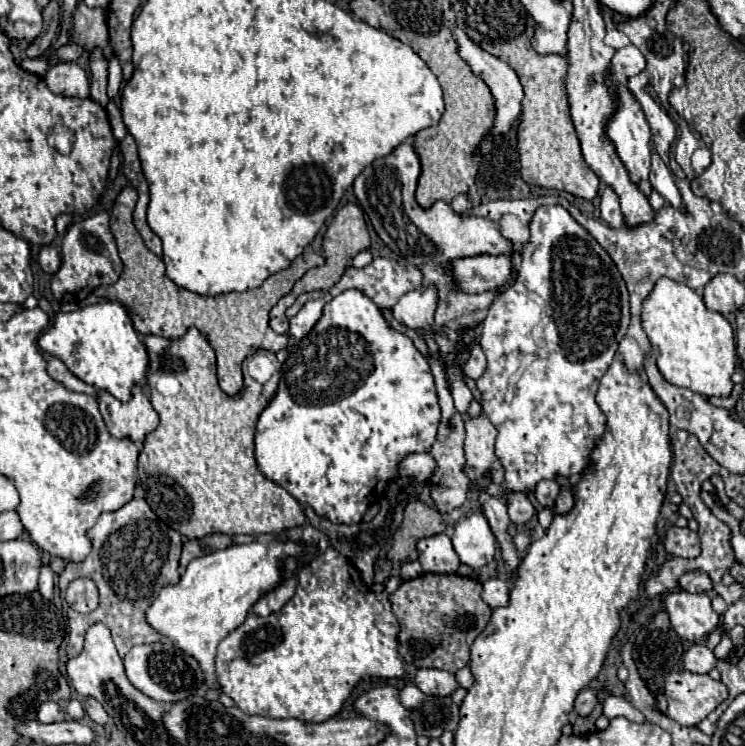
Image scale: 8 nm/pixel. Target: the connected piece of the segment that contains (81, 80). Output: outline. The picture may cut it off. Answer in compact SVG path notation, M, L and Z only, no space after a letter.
M63 62L53 66L45 82L53 94L63 94L63 96L77 96L77 98L87 98L89 96L89 78L87 72L77 66L75 62Z

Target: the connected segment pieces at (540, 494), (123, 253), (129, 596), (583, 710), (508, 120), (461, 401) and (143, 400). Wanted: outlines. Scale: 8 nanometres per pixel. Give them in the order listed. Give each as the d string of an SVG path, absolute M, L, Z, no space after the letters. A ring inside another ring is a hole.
M541 480L535 486L535 500L541 506L551 506L557 500L557 496L559 496L559 484L553 480Z
M127 186L119 192L113 210L111 210L111 232L117 242L119 258L123 262L123 272L119 280L111 286L99 286L97 296L107 296L109 300L117 300L129 310L129 316L133 320L133 328L139 334L155 334L163 338L179 338L195 326L201 334L205 334L207 342L215 350L217 356L217 378L219 386L225 394L235 396L243 386L241 376L241 362L251 356L259 348L267 350L281 350L288 343L286 334L277 334L269 328L269 310L277 304L279 298L283 298L291 286L299 280L301 274L305 274L307 268L315 268L323 264L323 256L313 252L311 248L305 248L301 256L297 256L287 270L279 270L271 274L259 288L247 290L247 292L227 292L217 296L201 296L193 294L185 288L179 288L175 282L171 282L165 276L165 264L159 256L151 254L147 246L143 244L139 232L133 226L133 208L137 202L137 190L133 186Z
M133 498L123 508L109 514L101 514L97 524L87 532L87 536L93 542L93 548L83 560L81 568L79 562L67 562L65 572L59 574L59 590L71 628L67 654L71 656L83 650L83 634L87 632L87 626L95 622L103 622L105 626L109 626L121 658L135 644L149 644L161 640L163 636L155 634L155 630L147 626L143 610L151 606L155 594L159 594L159 590L167 582L179 582L177 568L181 556L181 534L177 530L171 530L163 520L159 520L143 498ZM79 576L91 578L101 594L99 608L89 614L79 614L65 602L65 590L69 582Z
M585 688L585 690L577 696L577 700L575 700L575 712L577 712L579 716L589 716L591 710L595 708L595 704L597 704L597 694L595 694L595 690L593 690L593 688Z
M457 28L457 32L455 32L455 40L457 40L457 44L459 44L459 52L461 52L463 60L471 66L471 70L473 70L477 76L483 78L483 82L489 86L489 90L491 90L491 94L493 94L493 98L495 98L495 108L497 108L495 122L493 122L489 134L479 142L479 146L477 146L477 150L475 150L475 154L485 156L487 152L493 150L493 146L495 146L495 138L507 134L507 132L511 130L513 122L521 116L523 88L521 88L521 84L519 84L519 78L517 78L515 70L511 70L503 60L499 60L499 58L495 58L493 54L487 54L485 50L481 50L479 46L475 46L475 44L467 38L467 34L463 34L463 30Z
M451 362L451 386L453 386L451 396L453 396L453 400L455 400L455 408L457 408L461 414L465 414L469 402L473 400L473 396L471 396L471 390L465 386L463 376L459 374L459 370L455 370L455 362Z
M143 386L131 388L131 398L127 402L117 400L105 390L97 390L97 402L107 430L115 438L131 438L133 442L143 442L145 434L155 430L159 416L151 406L149 394Z

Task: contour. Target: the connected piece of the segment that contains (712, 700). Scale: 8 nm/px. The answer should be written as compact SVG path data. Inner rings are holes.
M677 670L665 678L665 698L669 704L667 708L669 718L673 718L683 726L695 726L727 698L727 686L721 680L713 680L709 674L693 674L689 670Z

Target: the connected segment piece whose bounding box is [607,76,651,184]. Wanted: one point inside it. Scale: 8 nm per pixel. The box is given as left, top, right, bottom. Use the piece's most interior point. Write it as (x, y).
(629, 130)

